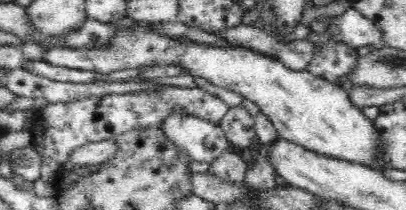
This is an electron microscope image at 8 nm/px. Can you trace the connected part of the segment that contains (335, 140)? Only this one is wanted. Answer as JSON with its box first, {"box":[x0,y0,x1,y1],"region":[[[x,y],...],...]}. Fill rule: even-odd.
{"box":[41,22,386,172],"region":[[[138,22],[119,30],[111,46],[103,50],[46,47],[41,58],[47,64],[79,70],[97,70],[109,74],[145,66],[181,66],[188,74],[205,78],[209,83],[241,94],[256,103],[276,127],[278,138],[307,151],[347,163],[359,164],[383,172],[386,164],[385,140],[373,120],[349,98],[339,85],[310,72],[287,68],[279,59],[243,46],[228,43],[213,46],[179,40],[158,34],[149,23]]]}

